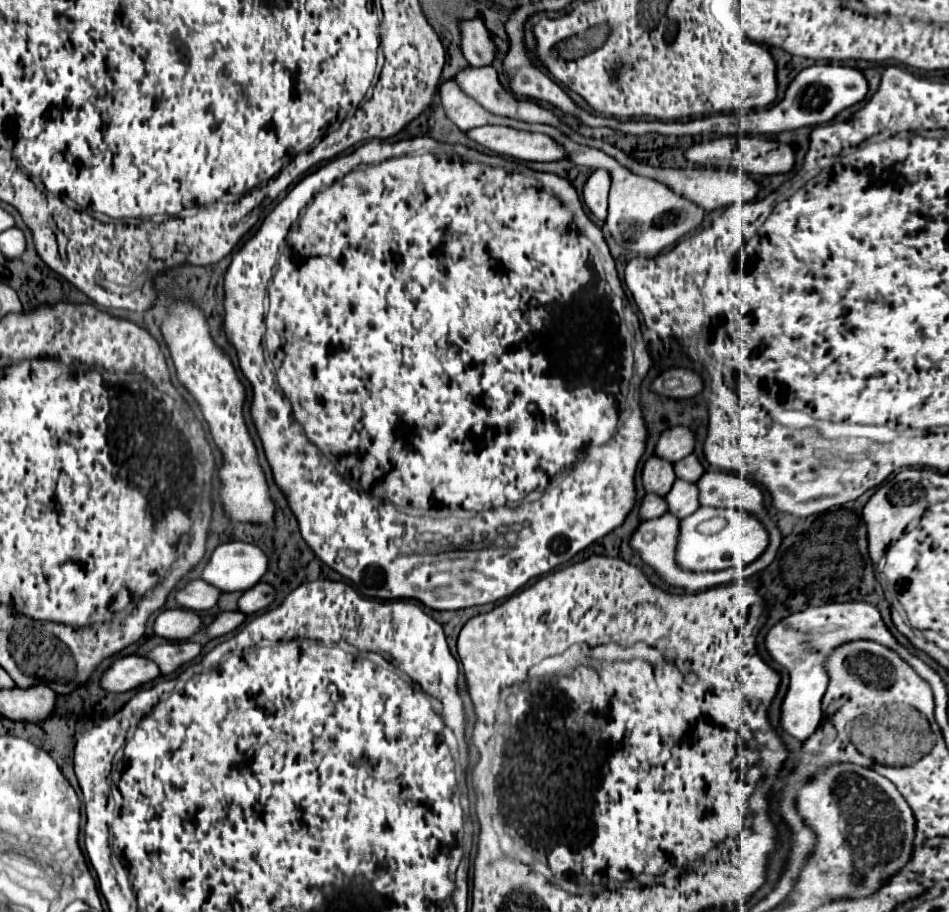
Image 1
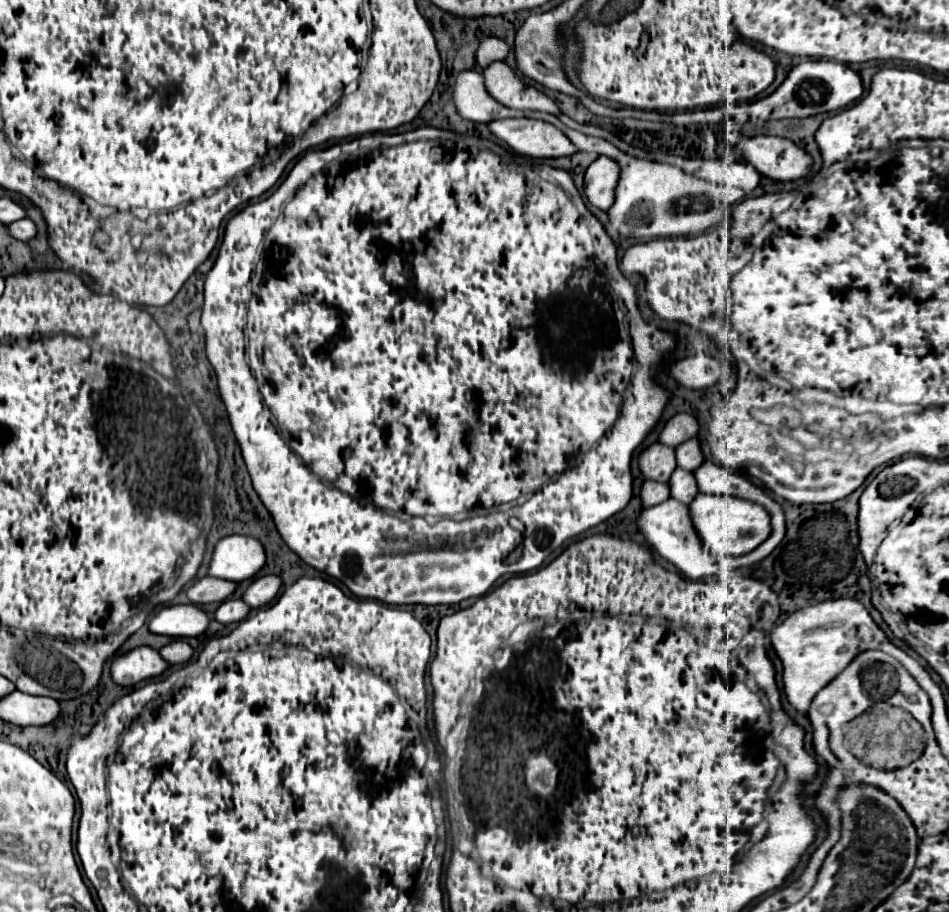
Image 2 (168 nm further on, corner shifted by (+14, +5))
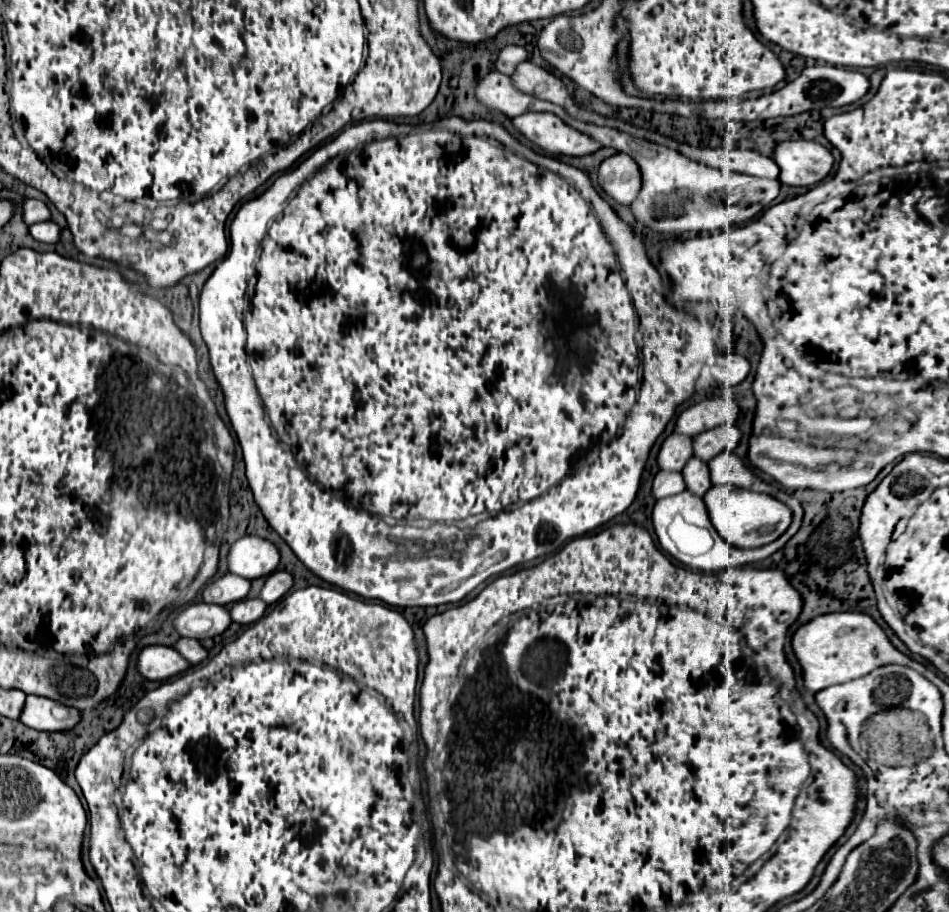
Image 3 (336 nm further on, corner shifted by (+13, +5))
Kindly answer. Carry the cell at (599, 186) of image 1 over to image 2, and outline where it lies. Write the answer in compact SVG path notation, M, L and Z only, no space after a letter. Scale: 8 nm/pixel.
M609 157L595 159L585 171L585 195L597 209L609 209L615 197L619 167Z

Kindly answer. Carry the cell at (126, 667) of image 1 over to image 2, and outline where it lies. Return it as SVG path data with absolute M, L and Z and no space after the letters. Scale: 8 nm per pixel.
M137 647L129 653L119 655L111 663L111 679L117 685L131 687L139 681L161 675L169 665L161 659L161 655L151 647Z

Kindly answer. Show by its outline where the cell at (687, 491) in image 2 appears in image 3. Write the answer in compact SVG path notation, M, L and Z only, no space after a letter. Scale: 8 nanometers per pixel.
M692 457L686 467L682 469L682 475L686 479L686 489L698 497L702 497L710 487L712 487L712 481L710 481L710 471L708 471L708 463L698 459L698 457Z

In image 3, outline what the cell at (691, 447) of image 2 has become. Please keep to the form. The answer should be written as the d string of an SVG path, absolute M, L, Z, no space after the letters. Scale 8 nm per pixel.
M720 425L694 437L694 455L702 461L710 461L722 451L734 451L742 439L742 431L736 425Z

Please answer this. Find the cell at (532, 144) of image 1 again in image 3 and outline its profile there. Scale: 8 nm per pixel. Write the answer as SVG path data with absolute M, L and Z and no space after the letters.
M524 113L514 119L514 127L550 155L590 155L602 149L600 141L578 133L554 113Z

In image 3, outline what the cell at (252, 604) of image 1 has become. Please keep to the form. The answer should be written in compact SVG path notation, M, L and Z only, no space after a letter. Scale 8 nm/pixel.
M274 571L272 575L268 575L264 589L260 593L260 599L264 599L266 603L276 603L278 599L282 599L290 591L292 583L294 583L294 579L292 579L290 573Z

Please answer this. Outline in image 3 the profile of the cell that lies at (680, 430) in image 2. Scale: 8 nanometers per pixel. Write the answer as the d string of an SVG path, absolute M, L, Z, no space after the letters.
M724 397L706 399L706 401L700 401L700 403L684 409L680 413L680 417L676 419L674 431L694 437L694 435L714 429L722 423L736 423L738 413L740 413L740 409L734 399L724 399Z

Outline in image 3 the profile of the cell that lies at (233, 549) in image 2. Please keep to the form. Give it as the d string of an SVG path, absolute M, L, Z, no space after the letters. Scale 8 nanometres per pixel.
M246 535L238 539L228 555L228 569L230 573L236 573L246 579L258 579L258 577L268 577L270 573L276 571L280 563L280 553L278 549L256 535Z

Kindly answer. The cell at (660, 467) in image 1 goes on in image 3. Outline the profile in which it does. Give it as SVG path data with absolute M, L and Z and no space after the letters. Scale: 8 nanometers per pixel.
M672 433L662 443L662 449L658 453L658 467L666 471L682 471L692 455L694 455L692 437L682 437L680 433Z

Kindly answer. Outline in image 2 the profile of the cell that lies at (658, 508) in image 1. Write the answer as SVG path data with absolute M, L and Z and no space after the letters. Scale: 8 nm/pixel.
M645 481L641 485L641 503L643 507L653 507L659 505L661 501L669 499L669 487L665 483L655 483L655 481Z

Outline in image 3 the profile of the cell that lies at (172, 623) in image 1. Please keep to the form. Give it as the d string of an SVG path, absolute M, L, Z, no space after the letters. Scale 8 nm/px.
M196 603L186 607L174 621L178 633L182 637L208 639L214 635L222 635L232 623L230 609L222 605Z

